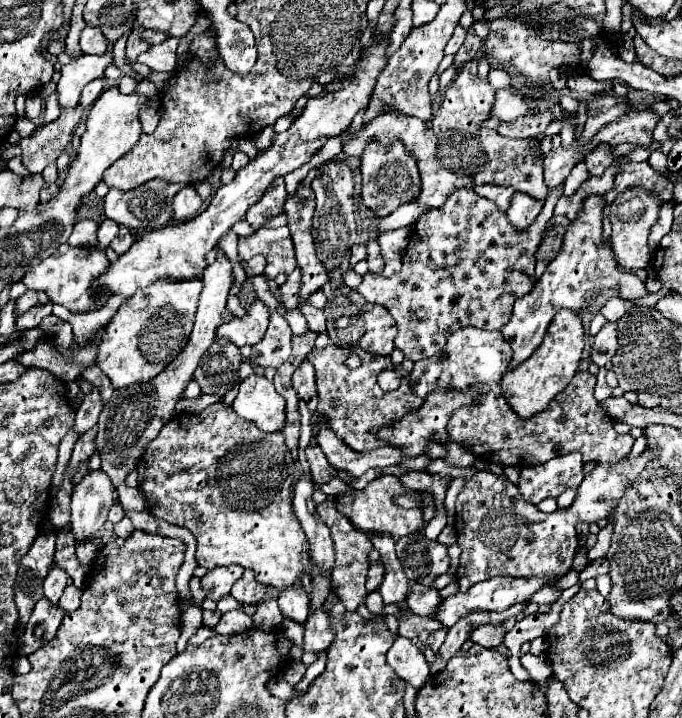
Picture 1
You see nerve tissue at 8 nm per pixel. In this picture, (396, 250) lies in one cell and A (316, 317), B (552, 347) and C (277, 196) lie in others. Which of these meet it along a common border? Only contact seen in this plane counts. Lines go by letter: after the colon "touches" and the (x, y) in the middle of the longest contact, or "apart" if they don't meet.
A: apart
B: apart
C: apart

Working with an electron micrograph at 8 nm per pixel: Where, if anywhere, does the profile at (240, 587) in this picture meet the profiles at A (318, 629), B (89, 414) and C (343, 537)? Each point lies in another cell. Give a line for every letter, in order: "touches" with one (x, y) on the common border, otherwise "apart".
A: apart
B: apart
C: apart

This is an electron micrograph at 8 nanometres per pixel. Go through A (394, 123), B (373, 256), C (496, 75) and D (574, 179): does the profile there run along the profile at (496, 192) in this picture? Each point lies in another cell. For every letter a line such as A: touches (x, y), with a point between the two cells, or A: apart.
A: touches (496, 184)
B: apart
C: apart
D: apart

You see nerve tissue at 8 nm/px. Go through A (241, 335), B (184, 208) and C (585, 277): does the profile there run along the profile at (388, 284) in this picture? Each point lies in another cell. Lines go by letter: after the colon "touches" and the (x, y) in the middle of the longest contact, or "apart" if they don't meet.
A: apart
B: apart
C: touches (514, 304)

